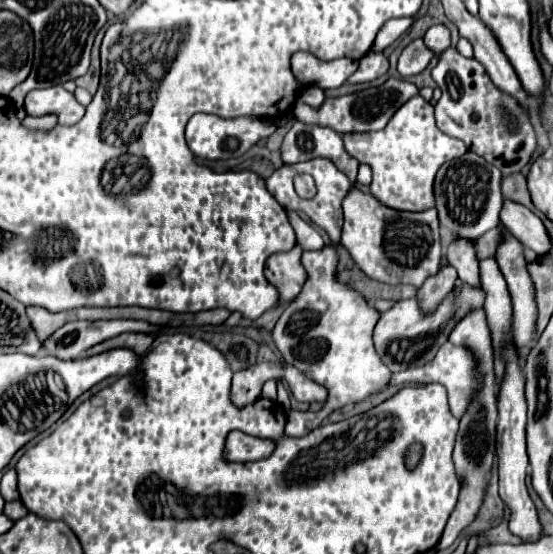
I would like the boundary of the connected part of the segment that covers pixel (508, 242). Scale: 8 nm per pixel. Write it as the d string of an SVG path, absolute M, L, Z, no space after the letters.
M503 229L503 243L497 249L497 263L499 269L507 281L511 303L513 303L513 321L511 321L511 333L515 335L515 345L521 349L523 345L537 339L535 335L535 295L533 295L533 283L527 275L527 261L523 257L523 245L515 241L513 235L509 235L507 229Z

